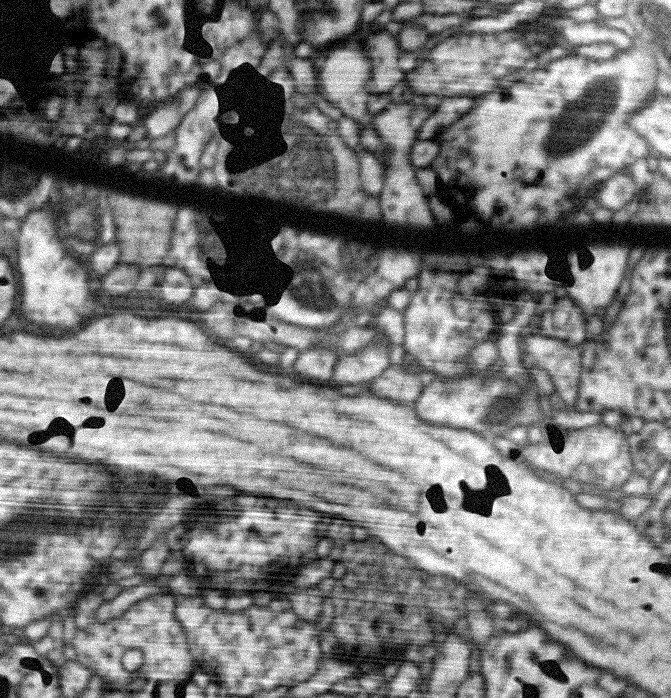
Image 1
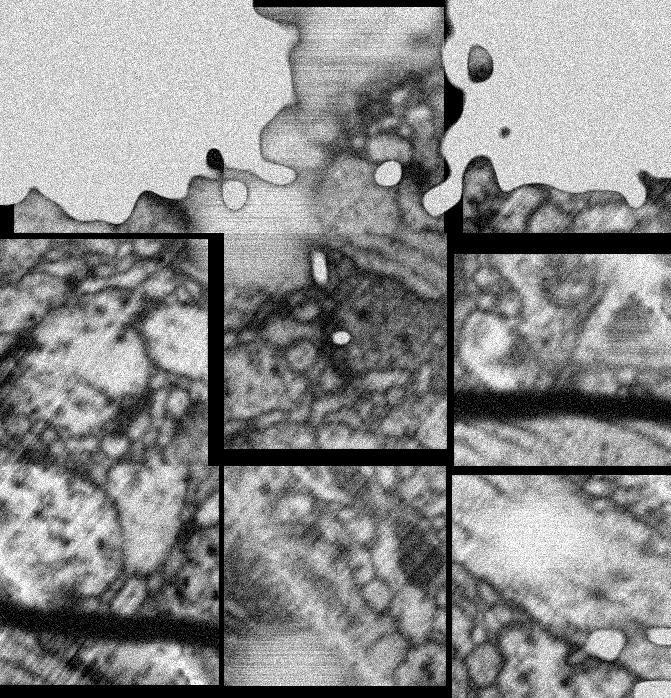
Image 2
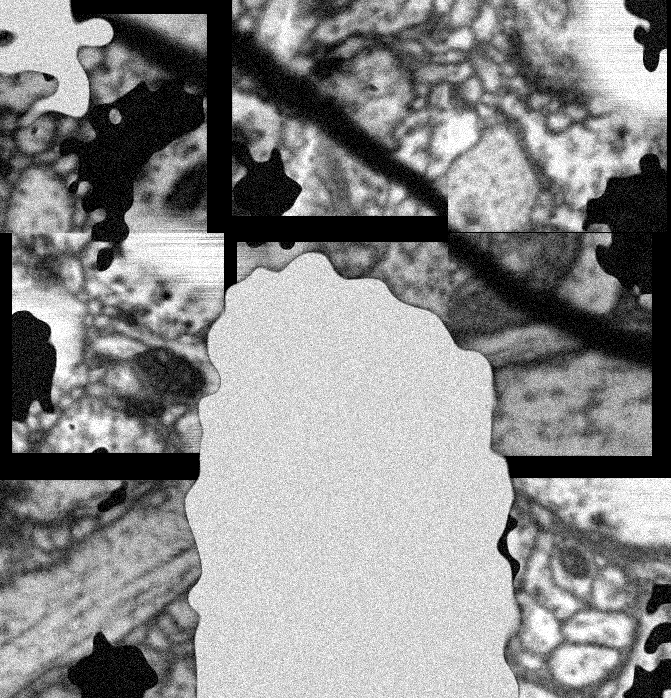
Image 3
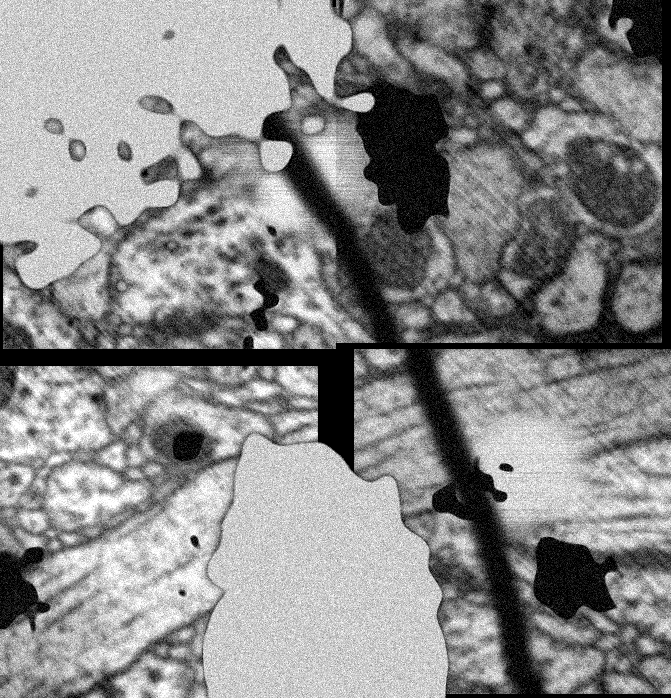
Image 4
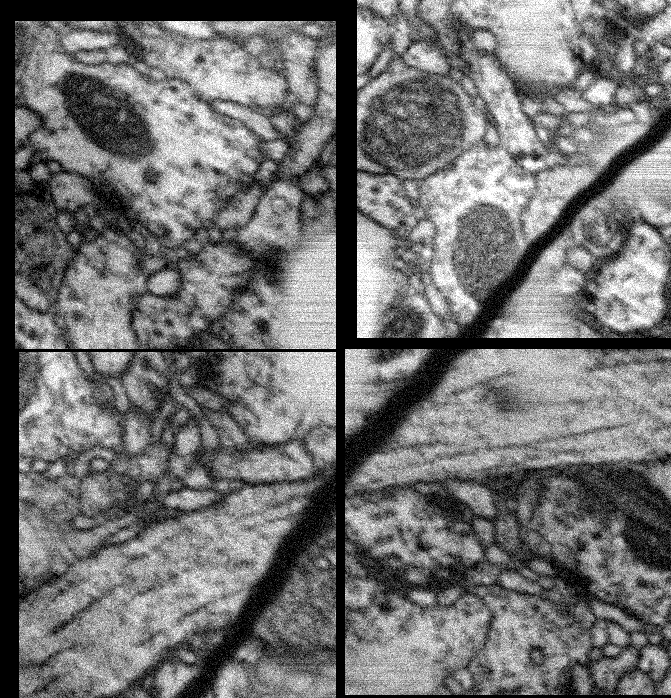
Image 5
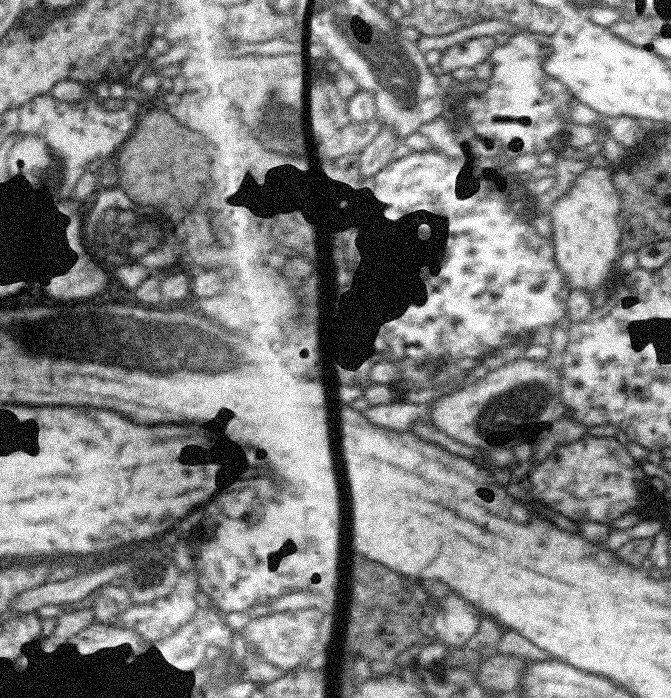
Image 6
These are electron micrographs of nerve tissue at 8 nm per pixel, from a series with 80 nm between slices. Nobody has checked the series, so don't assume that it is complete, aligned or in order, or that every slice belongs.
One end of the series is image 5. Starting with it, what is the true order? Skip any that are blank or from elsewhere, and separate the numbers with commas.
5, 1, 4, 2, 6, 3

